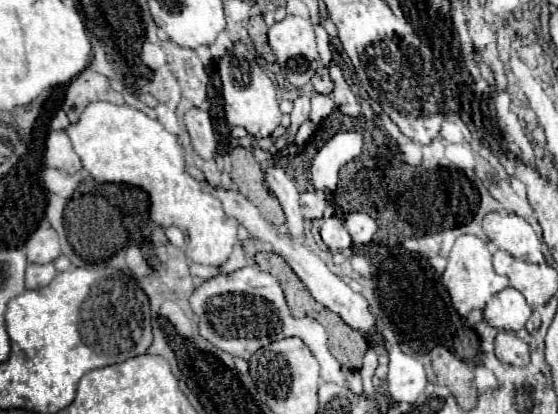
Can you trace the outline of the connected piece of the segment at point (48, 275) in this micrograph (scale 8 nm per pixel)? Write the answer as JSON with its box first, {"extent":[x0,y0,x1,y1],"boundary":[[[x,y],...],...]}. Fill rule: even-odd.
{"extent":[25,264,57,290],"boundary":[[[29,264],[25,272],[25,288],[35,290],[47,286],[55,278],[57,270],[53,264]]]}

